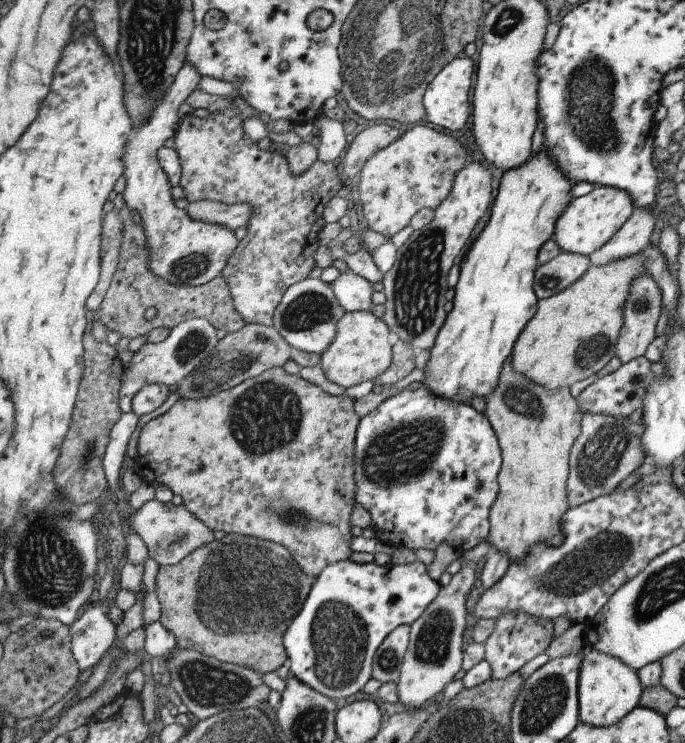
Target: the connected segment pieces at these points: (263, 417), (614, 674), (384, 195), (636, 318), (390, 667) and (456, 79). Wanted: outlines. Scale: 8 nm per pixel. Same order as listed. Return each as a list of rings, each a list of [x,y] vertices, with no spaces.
[[[273,367],[269,370],[259,373],[257,376],[249,377],[248,379],[242,380],[239,384],[232,386],[231,388],[219,391],[217,393],[211,392],[211,394],[206,397],[201,397],[200,399],[181,399],[178,398],[174,404],[162,415],[158,415],[155,418],[150,419],[146,424],[141,428],[138,440],[136,444],[136,456],[133,460],[133,470],[134,472],[143,480],[144,483],[151,486],[157,486],[157,484],[163,484],[167,486],[173,494],[179,494],[181,496],[183,506],[190,512],[193,513],[209,530],[221,530],[221,532],[227,533],[237,533],[242,535],[249,535],[258,539],[265,539],[266,541],[273,541],[274,543],[280,544],[282,547],[285,547],[293,560],[298,564],[298,567],[304,572],[305,575],[309,575],[311,578],[315,578],[324,566],[328,564],[337,562],[338,560],[349,559],[351,554],[351,549],[349,548],[349,539],[351,533],[349,532],[350,524],[350,512],[352,511],[354,502],[354,480],[353,480],[353,467],[354,467],[354,432],[356,431],[356,426],[360,418],[355,414],[354,404],[351,400],[347,398],[334,397],[323,390],[321,387],[314,385],[305,381],[299,375],[291,375],[285,373],[281,367]]]
[[[583,648],[577,677],[578,720],[590,727],[615,724],[624,714],[638,705],[642,691],[638,674],[624,662],[604,652]]]
[[[414,125],[404,130],[391,144],[372,154],[359,172],[359,204],[368,228],[389,239],[395,232],[410,224],[411,217],[422,208],[434,209],[449,194],[453,179],[459,169],[465,164],[466,150],[459,141],[449,133],[444,134],[427,126]]]
[[[637,277],[630,286],[622,312],[623,322],[614,344],[615,356],[623,363],[643,357],[647,346],[655,338],[655,322],[661,314],[662,302],[658,284],[651,277]]]
[[[410,625],[396,626],[377,646],[372,658],[371,678],[379,682],[396,682],[408,645]]]
[[[467,56],[452,58],[444,67],[441,67],[422,94],[424,118],[437,128],[443,128],[449,132],[459,130],[469,118],[471,76],[473,76],[473,63]]]

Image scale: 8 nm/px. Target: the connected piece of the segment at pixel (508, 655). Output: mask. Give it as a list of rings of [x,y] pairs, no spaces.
[[[511,612],[495,619],[491,634],[482,642],[483,659],[487,661],[492,670],[491,678],[501,680],[510,674],[517,673],[519,668],[531,658],[544,653],[554,638],[552,628],[553,621],[534,619],[523,613]]]

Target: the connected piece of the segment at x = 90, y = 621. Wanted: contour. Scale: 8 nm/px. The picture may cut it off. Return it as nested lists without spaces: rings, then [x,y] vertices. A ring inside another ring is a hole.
[[[90,603],[84,612],[69,626],[70,649],[78,670],[86,673],[100,662],[112,646],[115,625],[95,603]]]

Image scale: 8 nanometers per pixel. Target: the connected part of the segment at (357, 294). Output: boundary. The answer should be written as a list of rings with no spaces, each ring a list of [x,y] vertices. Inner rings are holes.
[[[350,270],[340,273],[339,277],[330,283],[330,287],[345,313],[368,311],[375,293],[370,282]]]

